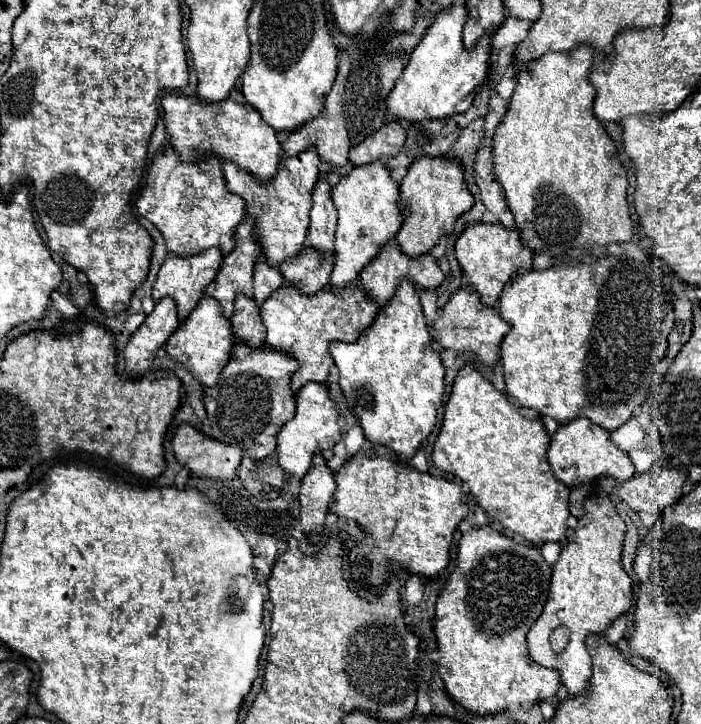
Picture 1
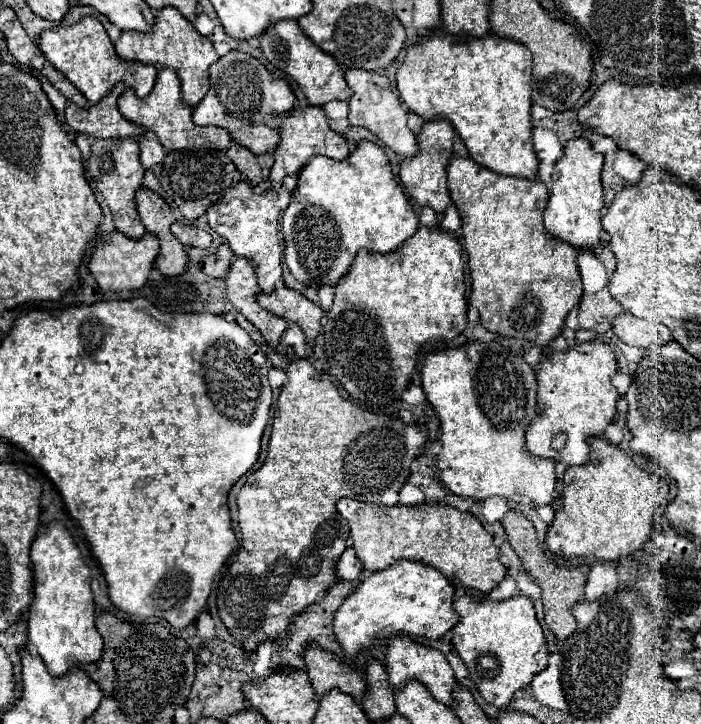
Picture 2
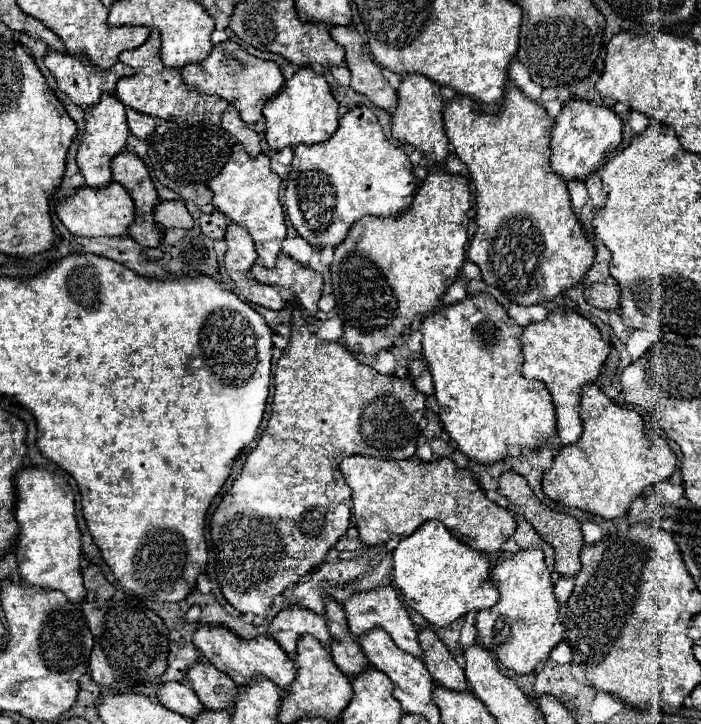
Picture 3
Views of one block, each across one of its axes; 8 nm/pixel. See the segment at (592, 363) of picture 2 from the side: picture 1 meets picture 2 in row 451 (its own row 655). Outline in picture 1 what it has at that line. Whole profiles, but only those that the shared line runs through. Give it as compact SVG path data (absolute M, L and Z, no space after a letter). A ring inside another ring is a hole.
M602 494L602 496L592 496L586 500L584 504L586 514L578 520L576 530L568 532L568 540L560 552L560 560L554 564L552 568L552 584L550 584L550 592L548 592L548 600L546 606L540 614L540 618L534 622L534 626L528 632L528 650L530 650L530 658L534 662L538 662L540 666L546 668L554 668L560 672L560 680L568 690L568 696L580 696L582 692L586 692L588 688L588 680L592 674L592 660L590 654L586 650L586 638L592 634L604 634L604 630L620 616L624 616L630 608L632 608L632 580L630 576L624 572L622 564L620 564L620 552L622 552L622 542L626 536L626 524L624 520L618 516L612 500ZM558 626L566 626L570 630L570 642L568 648L556 656L550 648L550 632Z

